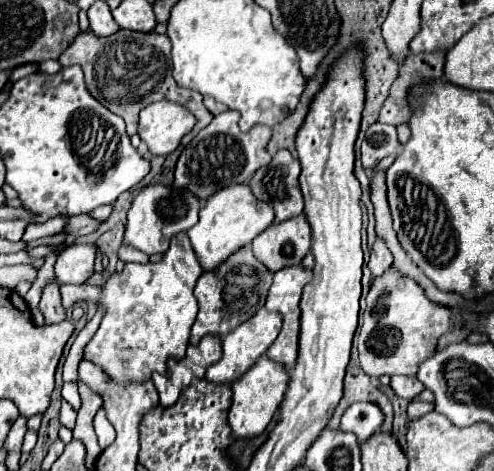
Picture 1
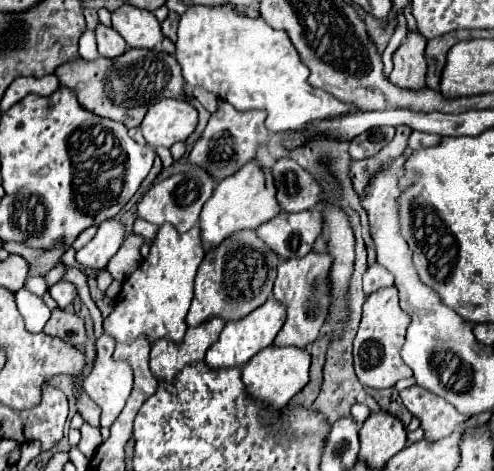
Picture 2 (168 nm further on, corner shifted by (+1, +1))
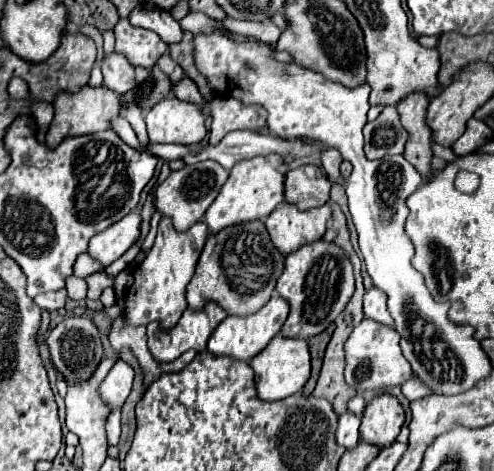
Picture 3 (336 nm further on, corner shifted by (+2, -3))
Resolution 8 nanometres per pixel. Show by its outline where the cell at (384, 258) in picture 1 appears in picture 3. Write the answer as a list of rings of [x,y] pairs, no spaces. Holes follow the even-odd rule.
[[[371,288],[365,292],[363,310],[365,310],[365,318],[377,320],[379,324],[385,324],[385,326],[393,324],[389,312],[387,312],[387,296],[379,288]]]

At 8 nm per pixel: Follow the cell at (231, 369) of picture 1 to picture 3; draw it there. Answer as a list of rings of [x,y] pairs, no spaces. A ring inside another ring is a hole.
[[[273,294],[271,300],[263,308],[259,308],[255,314],[249,314],[249,316],[227,316],[215,328],[215,332],[211,334],[207,350],[213,352],[215,356],[231,356],[231,358],[247,362],[253,356],[257,356],[269,344],[269,340],[273,336],[279,334],[283,322],[287,320],[287,314],[289,314],[289,304],[279,294]]]

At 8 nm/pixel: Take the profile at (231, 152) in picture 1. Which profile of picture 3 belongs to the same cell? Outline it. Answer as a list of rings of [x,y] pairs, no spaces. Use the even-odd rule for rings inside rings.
[[[231,96],[215,98],[211,102],[211,112],[213,112],[213,124],[209,132],[211,144],[217,144],[231,130],[259,132],[265,128],[265,120],[267,120],[265,108],[259,108],[257,104],[247,106]]]

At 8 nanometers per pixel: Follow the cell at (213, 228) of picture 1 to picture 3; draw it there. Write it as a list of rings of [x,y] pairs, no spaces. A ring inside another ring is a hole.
[[[279,154],[271,156],[257,156],[251,160],[243,160],[231,168],[227,182],[223,184],[219,196],[205,212],[205,222],[209,224],[211,232],[219,232],[231,224],[249,222],[249,220],[265,220],[281,202],[283,202],[283,158]]]

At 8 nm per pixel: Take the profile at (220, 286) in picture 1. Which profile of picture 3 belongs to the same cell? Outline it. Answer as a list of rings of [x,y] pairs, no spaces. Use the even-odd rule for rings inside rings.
[[[255,220],[209,234],[195,270],[185,292],[193,310],[207,302],[217,302],[227,314],[247,316],[257,312],[271,298],[275,282],[283,272],[283,254],[273,246],[265,224]]]

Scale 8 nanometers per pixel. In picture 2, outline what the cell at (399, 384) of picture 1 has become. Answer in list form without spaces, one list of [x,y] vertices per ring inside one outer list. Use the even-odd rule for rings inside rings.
[[[418,384],[400,392],[404,406],[420,418],[420,426],[424,428],[426,440],[440,440],[456,430],[456,426],[466,420],[466,416],[458,414],[452,404],[444,398],[420,388]]]

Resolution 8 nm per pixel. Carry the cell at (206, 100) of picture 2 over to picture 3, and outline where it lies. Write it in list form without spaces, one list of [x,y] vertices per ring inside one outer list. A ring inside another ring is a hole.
[[[183,76],[179,82],[175,82],[175,84],[171,86],[171,90],[173,90],[175,98],[185,100],[185,102],[193,102],[193,104],[197,104],[197,106],[203,106],[203,96],[199,94],[197,84],[195,84],[191,78]]]

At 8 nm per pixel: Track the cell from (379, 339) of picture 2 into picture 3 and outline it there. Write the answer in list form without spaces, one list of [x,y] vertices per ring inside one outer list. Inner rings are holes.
[[[363,320],[345,342],[345,380],[357,390],[379,390],[385,386],[401,386],[413,376],[409,362],[399,348],[399,334],[395,328],[383,326],[375,320]]]

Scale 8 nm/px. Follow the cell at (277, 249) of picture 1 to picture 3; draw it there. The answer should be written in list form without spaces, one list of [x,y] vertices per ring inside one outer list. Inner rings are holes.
[[[285,202],[267,216],[265,226],[271,234],[275,248],[283,256],[287,256],[299,250],[299,246],[323,238],[329,218],[331,218],[329,204],[311,210],[299,210],[297,206]]]

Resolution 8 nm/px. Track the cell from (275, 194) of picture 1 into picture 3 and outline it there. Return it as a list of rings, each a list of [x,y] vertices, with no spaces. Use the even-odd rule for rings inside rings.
[[[301,166],[289,170],[285,176],[285,202],[299,206],[301,210],[321,206],[329,200],[331,182],[317,166]]]

